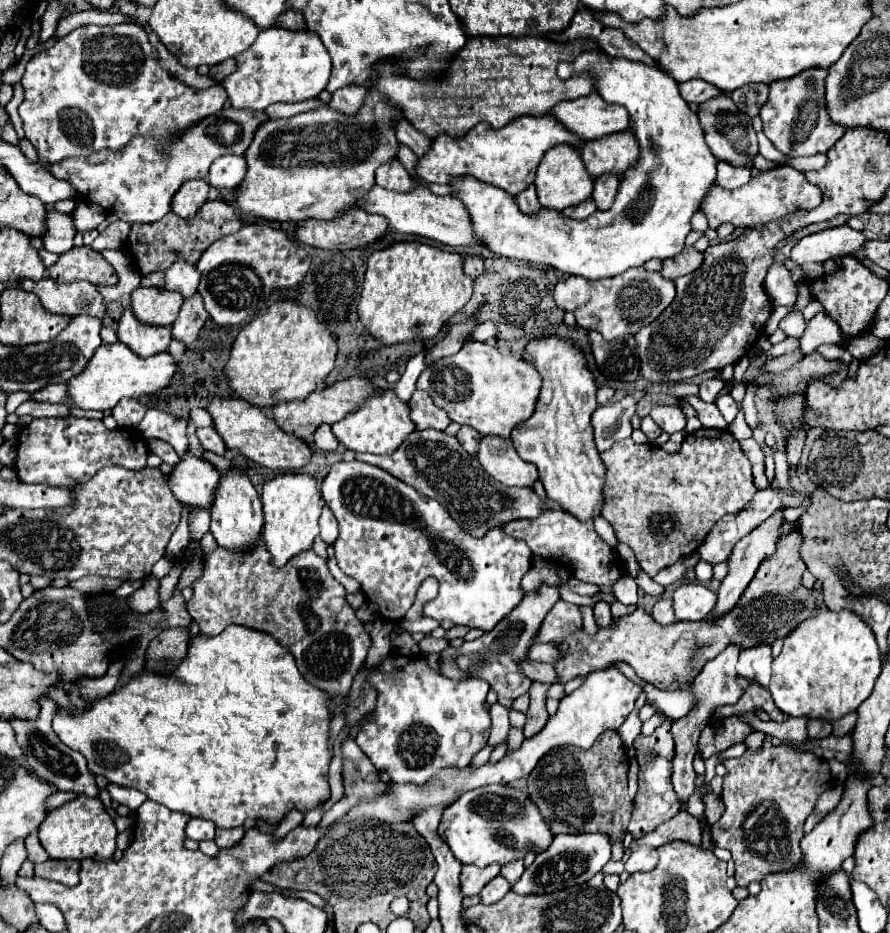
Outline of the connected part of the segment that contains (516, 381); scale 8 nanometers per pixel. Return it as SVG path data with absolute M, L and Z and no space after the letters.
M489 342L465 344L457 354L431 362L417 380L417 390L429 392L453 422L475 428L481 436L495 434L509 438L511 430L533 414L541 388L537 370L519 356L501 354Z

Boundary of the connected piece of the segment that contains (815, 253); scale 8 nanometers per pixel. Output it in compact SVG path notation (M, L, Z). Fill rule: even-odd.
M839 226L839 228L829 228L805 236L793 246L791 250L791 260L795 264L803 266L805 262L825 262L831 258L841 258L847 254L855 254L857 258L863 258L863 254L857 250L863 244L863 234L851 230L849 226ZM845 232L853 234L855 242L853 244L843 244L845 242Z

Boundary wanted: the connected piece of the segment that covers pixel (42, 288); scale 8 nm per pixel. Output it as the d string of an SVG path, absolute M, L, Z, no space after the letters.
M43 278L37 282L21 280L19 288L37 294L41 304L53 314L55 312L69 314L69 316L89 314L89 316L97 316L97 318L103 318L103 314L105 314L103 298L97 294L95 286L89 282L79 280L79 282L61 284L51 278Z

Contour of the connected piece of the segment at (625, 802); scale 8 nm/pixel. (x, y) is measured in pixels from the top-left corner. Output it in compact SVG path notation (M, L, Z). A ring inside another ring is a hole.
M603 732L589 750L561 746L547 752L527 778L529 798L537 802L541 816L553 834L607 832L617 844L627 832L633 800L627 794L627 756L617 732Z

